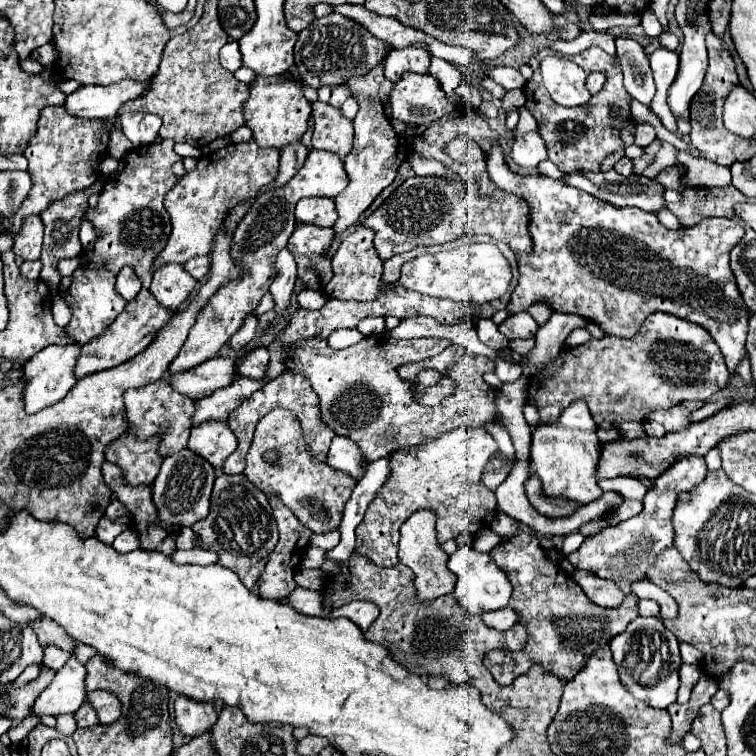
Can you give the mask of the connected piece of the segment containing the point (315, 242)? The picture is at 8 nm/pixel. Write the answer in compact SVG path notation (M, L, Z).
M298 223L288 239L286 249L292 251L298 267L298 277L308 289L324 291L328 279L332 277L330 259L326 257L332 245L332 237L332 229Z

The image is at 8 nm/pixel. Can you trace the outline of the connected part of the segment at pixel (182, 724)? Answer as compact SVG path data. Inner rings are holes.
M184 695L176 699L174 709L176 709L176 723L186 737L202 735L218 719L218 709L214 703L194 703L194 699L186 699Z

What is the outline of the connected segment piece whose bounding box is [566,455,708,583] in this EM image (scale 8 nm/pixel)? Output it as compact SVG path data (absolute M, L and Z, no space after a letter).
M704 457L678 459L670 471L664 471L658 479L654 479L654 489L644 497L644 511L636 517L622 521L616 527L608 527L606 531L598 533L592 539L586 539L578 551L566 555L566 559L580 571L588 571L602 579L612 581L642 581L648 579L646 573L654 565L658 551L672 547L674 541L674 527L672 527L672 511L678 499L678 491L690 491L706 477L706 461Z

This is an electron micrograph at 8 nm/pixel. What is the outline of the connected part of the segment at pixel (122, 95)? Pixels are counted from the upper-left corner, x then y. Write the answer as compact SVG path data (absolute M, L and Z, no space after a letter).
M124 79L122 83L114 83L108 87L86 85L70 93L64 105L72 115L80 115L86 119L114 119L122 103L142 97L150 89L150 83L152 81L142 83L136 79Z

